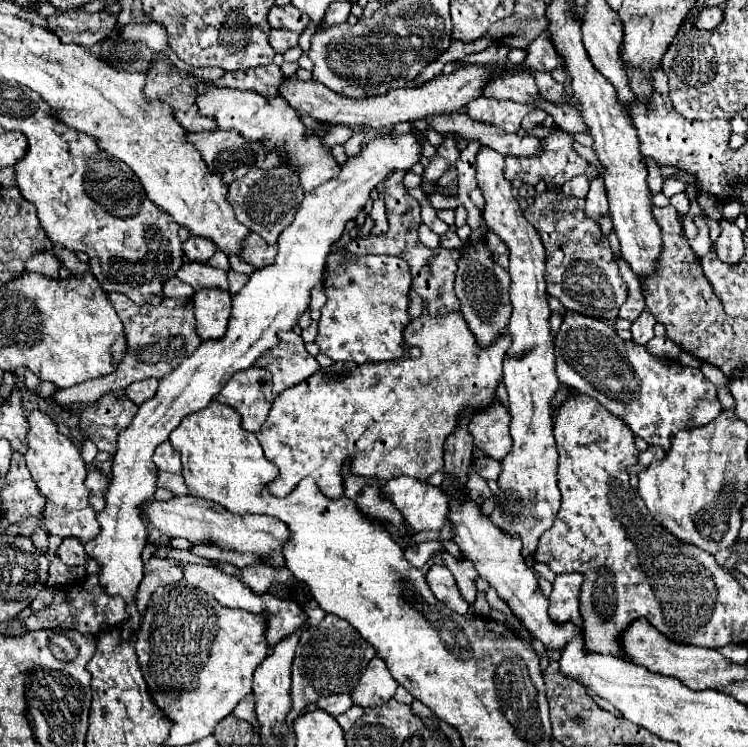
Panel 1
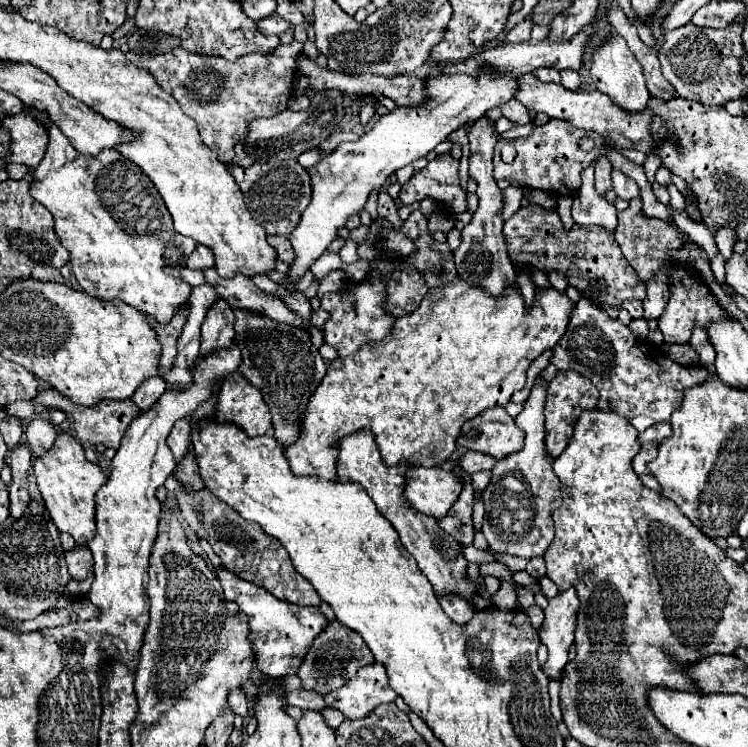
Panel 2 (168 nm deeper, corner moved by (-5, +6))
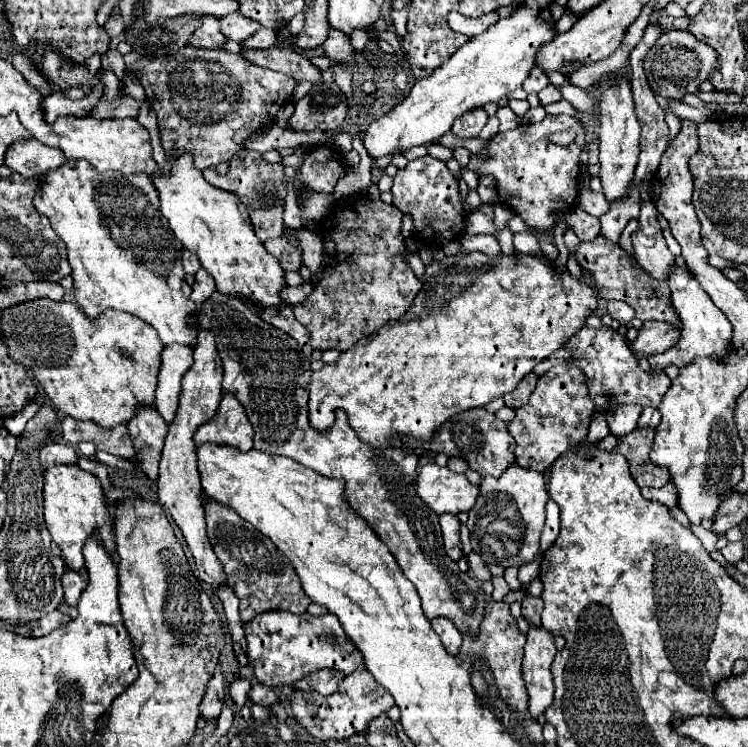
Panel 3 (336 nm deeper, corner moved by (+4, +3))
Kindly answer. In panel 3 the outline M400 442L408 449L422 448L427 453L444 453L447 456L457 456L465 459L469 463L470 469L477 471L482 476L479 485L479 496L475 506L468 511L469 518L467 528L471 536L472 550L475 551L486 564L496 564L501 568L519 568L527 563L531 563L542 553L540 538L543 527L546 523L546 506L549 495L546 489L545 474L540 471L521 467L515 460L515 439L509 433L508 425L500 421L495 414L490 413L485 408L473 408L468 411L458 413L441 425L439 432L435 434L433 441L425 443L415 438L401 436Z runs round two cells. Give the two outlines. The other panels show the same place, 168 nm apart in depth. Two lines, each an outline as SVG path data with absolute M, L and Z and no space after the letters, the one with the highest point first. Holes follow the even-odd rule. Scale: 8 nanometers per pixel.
M473 408L458 413L441 425L439 432L435 434L430 443L407 436L401 436L400 442L408 449L422 448L427 453L444 453L447 456L463 458L469 463L470 469L477 471L481 476L492 475L492 477L499 478L504 471L508 470L509 464L516 462L514 455L516 443L509 433L508 425L485 408Z
M514 462L509 464L508 470L499 478L492 475L482 476L479 490L475 506L468 511L466 523L472 550L486 564L496 564L501 568L519 568L534 561L542 553L540 538L546 523L547 502L550 499L545 474Z

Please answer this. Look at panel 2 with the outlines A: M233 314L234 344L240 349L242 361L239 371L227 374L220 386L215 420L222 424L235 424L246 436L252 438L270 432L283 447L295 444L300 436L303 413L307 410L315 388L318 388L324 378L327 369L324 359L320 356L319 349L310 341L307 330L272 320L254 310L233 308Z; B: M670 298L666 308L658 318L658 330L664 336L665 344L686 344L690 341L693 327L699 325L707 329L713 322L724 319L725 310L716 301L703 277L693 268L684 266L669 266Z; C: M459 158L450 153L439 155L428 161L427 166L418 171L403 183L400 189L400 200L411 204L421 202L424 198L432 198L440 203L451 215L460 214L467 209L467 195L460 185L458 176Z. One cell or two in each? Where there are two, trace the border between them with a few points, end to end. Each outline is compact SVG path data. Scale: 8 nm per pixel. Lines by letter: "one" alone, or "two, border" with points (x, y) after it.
A: two, border (238, 371), (261, 393), (263, 402), (272, 416), (270, 431)
B: one
C: one

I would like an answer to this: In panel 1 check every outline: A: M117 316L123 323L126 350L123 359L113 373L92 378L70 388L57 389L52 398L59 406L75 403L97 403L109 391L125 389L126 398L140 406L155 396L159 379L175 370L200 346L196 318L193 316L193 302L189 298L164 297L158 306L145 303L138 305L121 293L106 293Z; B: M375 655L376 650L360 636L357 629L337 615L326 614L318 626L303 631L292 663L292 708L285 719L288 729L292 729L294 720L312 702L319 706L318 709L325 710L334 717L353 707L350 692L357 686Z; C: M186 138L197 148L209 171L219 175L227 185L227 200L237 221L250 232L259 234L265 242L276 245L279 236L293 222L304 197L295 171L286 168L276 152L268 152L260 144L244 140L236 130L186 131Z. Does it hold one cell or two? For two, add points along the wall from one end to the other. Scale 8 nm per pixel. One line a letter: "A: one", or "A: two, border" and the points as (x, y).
A: two, border (158, 379), (150, 376), (135, 380), (125, 389)
B: two, border (349, 693), (322, 695), (316, 703)
C: two, border (283, 164), (266, 169), (253, 166), (228, 187)

